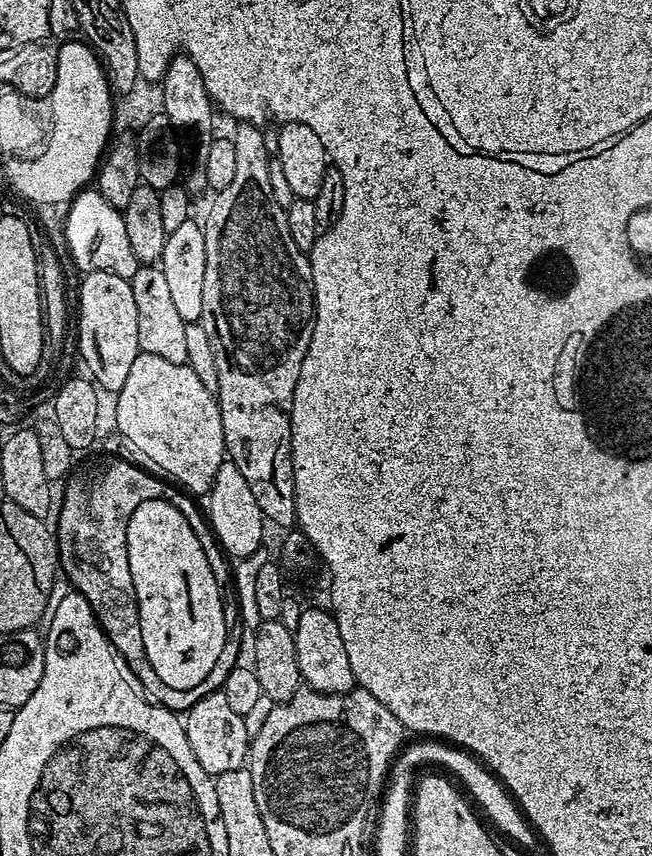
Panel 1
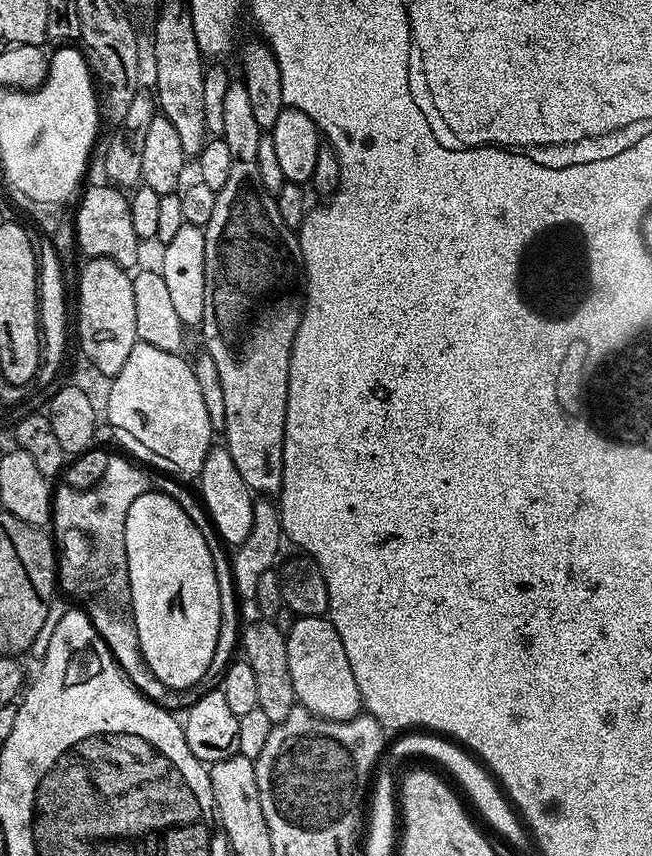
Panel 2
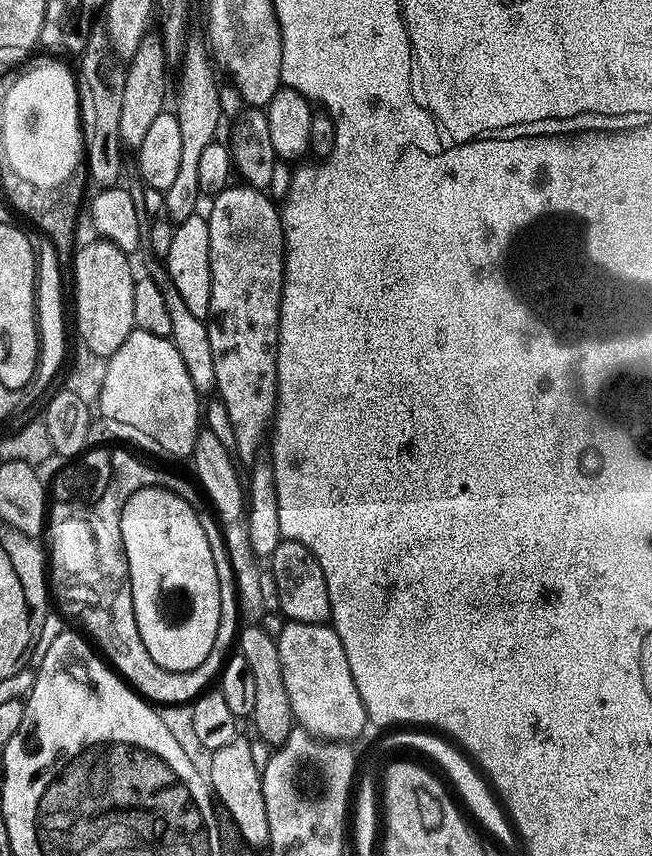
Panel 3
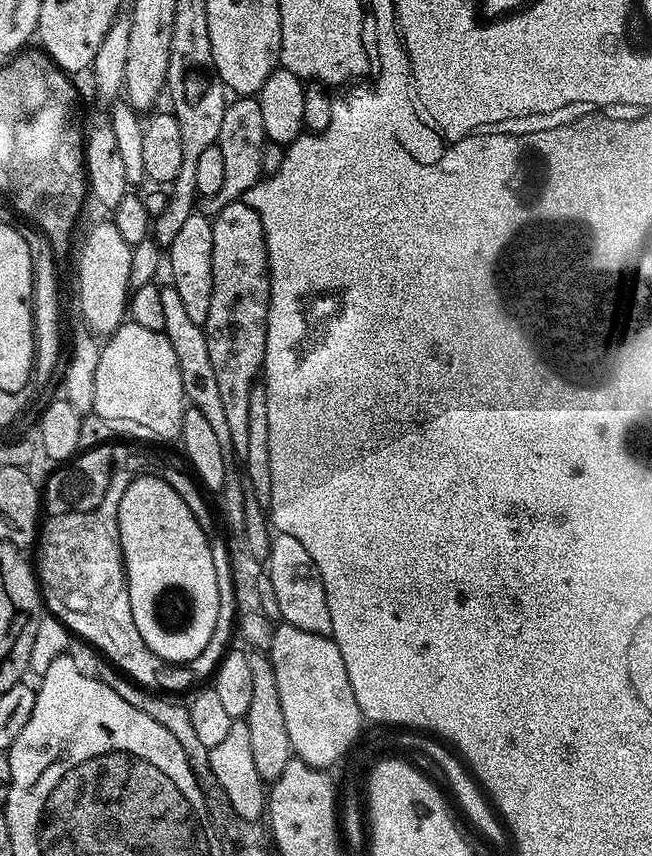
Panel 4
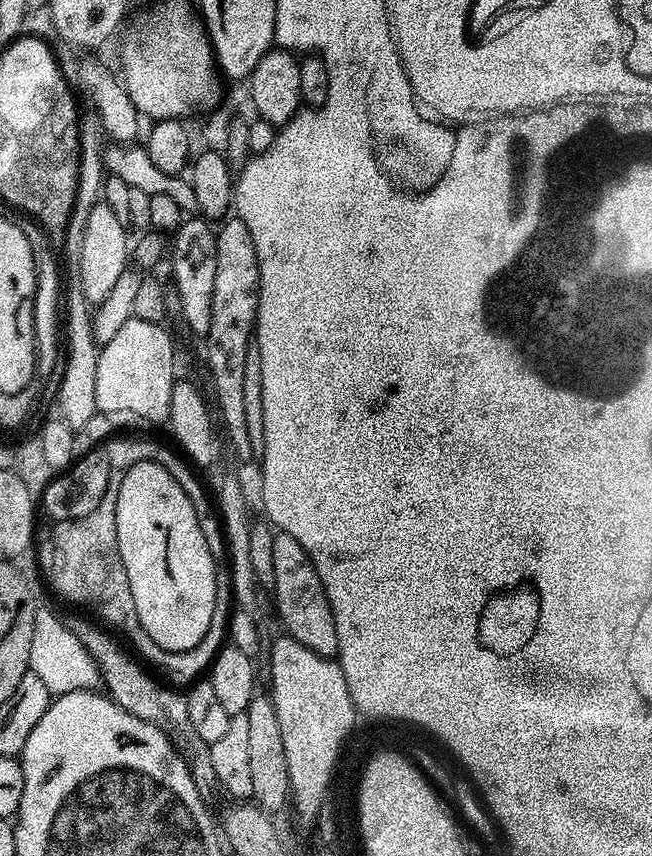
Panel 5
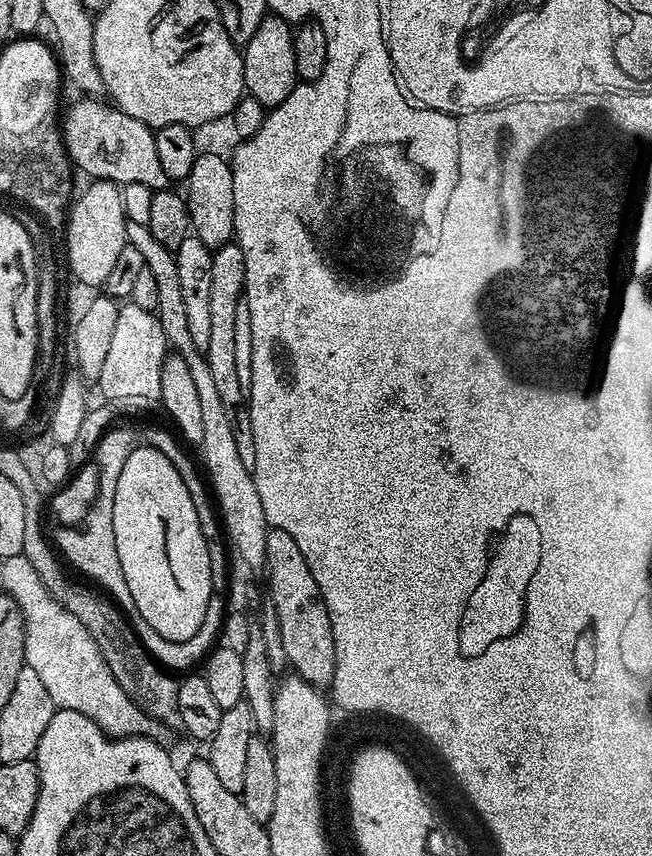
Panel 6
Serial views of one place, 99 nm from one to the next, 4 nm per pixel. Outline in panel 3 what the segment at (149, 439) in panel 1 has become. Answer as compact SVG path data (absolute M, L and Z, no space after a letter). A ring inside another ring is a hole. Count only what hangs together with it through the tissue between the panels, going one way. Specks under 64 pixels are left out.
M136 328L114 350L114 354L107 357L105 363L105 377L102 379L101 394L98 399L99 415L112 418L123 425L134 426L142 434L152 440L153 445L172 456L191 457L196 445L198 425L202 420L202 404L199 404L196 387L190 382L186 374L186 366L182 366L182 358L178 358L178 350L173 346L171 339L166 336L155 336L146 330Z

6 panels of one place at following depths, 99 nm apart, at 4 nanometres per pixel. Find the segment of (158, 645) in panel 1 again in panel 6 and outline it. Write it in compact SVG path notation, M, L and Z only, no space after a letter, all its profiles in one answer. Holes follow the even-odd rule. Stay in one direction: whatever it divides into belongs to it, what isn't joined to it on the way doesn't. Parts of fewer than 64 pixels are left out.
M134 450L126 458L126 466L122 466L122 474L118 474L118 486L114 490L114 517L116 518L116 535L120 546L120 557L124 562L124 570L128 575L128 583L131 584L133 596L141 608L142 618L154 626L158 634L167 640L189 640L198 634L202 626L200 616L204 616L204 604L208 604L208 556L204 556L204 540L200 540L202 526L198 518L198 510L194 510L194 502L189 502L188 492L184 492L184 484L180 484L180 476L172 472L170 458L156 456L156 452L139 452Z

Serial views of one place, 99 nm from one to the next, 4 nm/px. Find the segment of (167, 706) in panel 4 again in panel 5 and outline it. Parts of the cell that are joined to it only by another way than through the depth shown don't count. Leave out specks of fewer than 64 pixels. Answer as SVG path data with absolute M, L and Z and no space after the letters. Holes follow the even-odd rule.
M84 614L72 615L76 616L63 617L64 625L68 627L70 634L74 634L74 638L78 638L78 642L82 642L82 646L86 646L90 658L94 658L100 672L100 684L108 699L122 706L126 714L142 718L142 722L150 722L150 726L162 730L162 734L166 734L166 738L186 762L194 778L194 786L201 796L211 797L211 792L217 791L218 785L214 766L210 763L210 745L202 742L202 737L194 731L194 726L190 723L190 710L186 710L187 695L183 691L175 692L174 689L167 688L163 679L155 680L151 676L153 673L105 625Z

